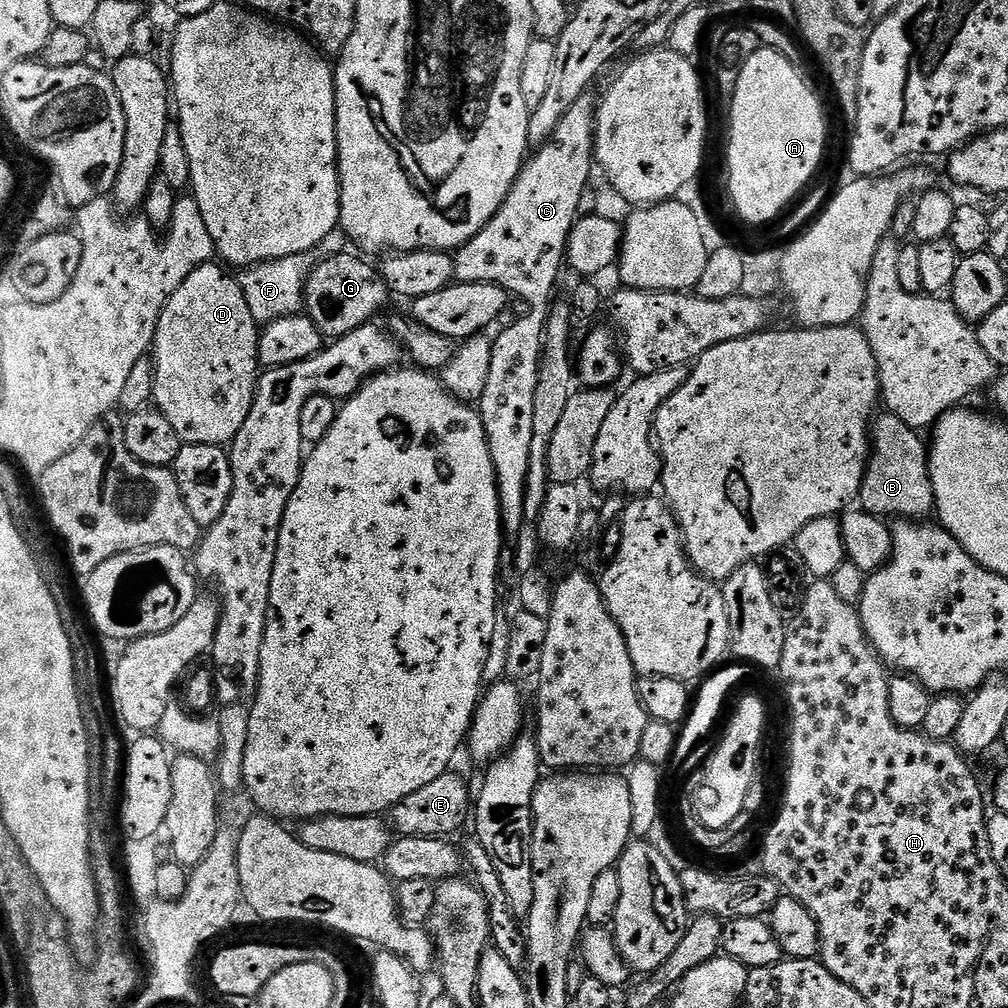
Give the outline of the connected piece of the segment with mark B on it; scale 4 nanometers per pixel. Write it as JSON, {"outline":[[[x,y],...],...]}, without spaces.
{"outline":[[[892,412],[879,413],[870,425],[870,453],[868,466],[864,472],[863,484],[858,497],[861,509],[881,518],[896,516],[897,519],[922,520],[929,517],[935,509],[933,483],[930,482],[928,447],[919,437],[919,431],[904,422]]]}

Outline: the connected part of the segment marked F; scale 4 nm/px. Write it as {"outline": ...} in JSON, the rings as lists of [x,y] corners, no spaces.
{"outline":[[[343,229],[331,231],[318,247],[290,258],[271,260],[268,263],[256,264],[239,273],[242,294],[246,294],[246,306],[250,306],[250,314],[257,325],[263,326],[283,316],[295,316],[304,308],[304,287],[308,275],[327,257],[337,256],[347,251],[348,239]]]}

